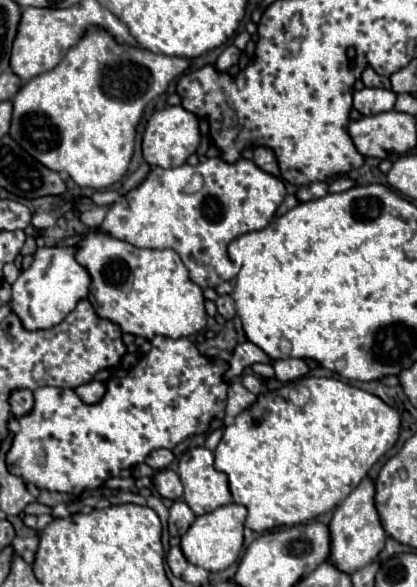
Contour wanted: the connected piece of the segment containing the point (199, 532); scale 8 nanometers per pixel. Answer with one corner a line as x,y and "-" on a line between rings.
230,503
222,505
212,513
196,517
196,521
190,525
186,535
182,535
180,547
184,557
206,571
222,571
228,569
240,555
244,543
244,519
246,519
246,507

